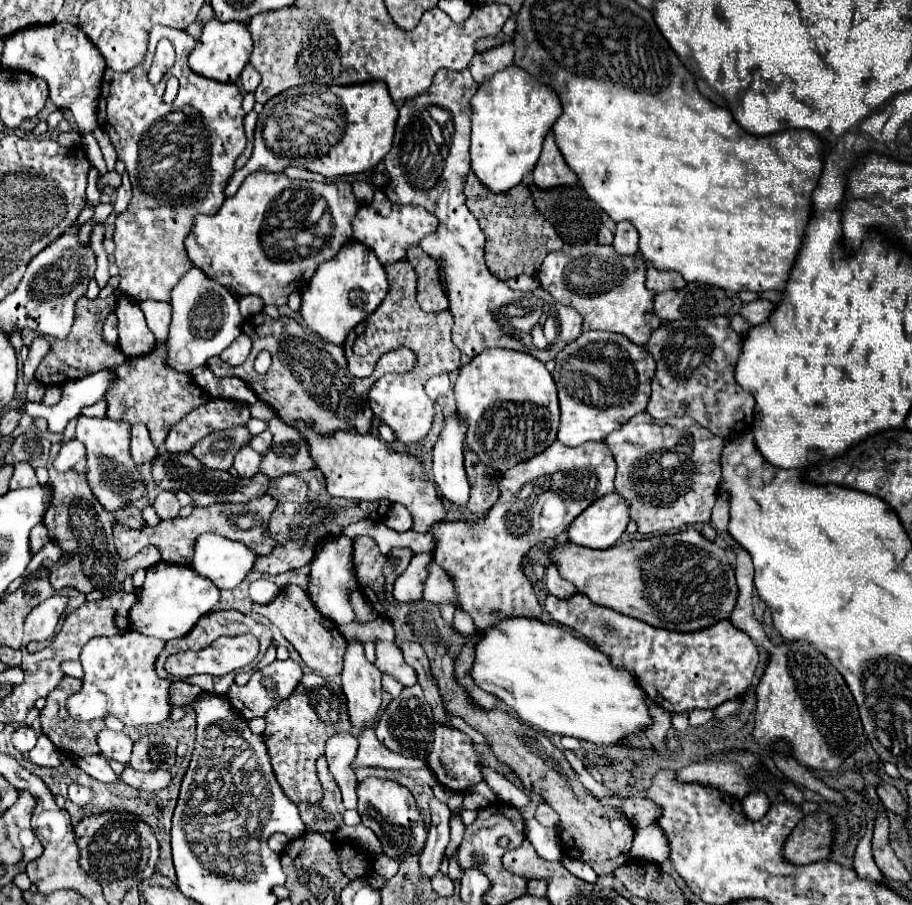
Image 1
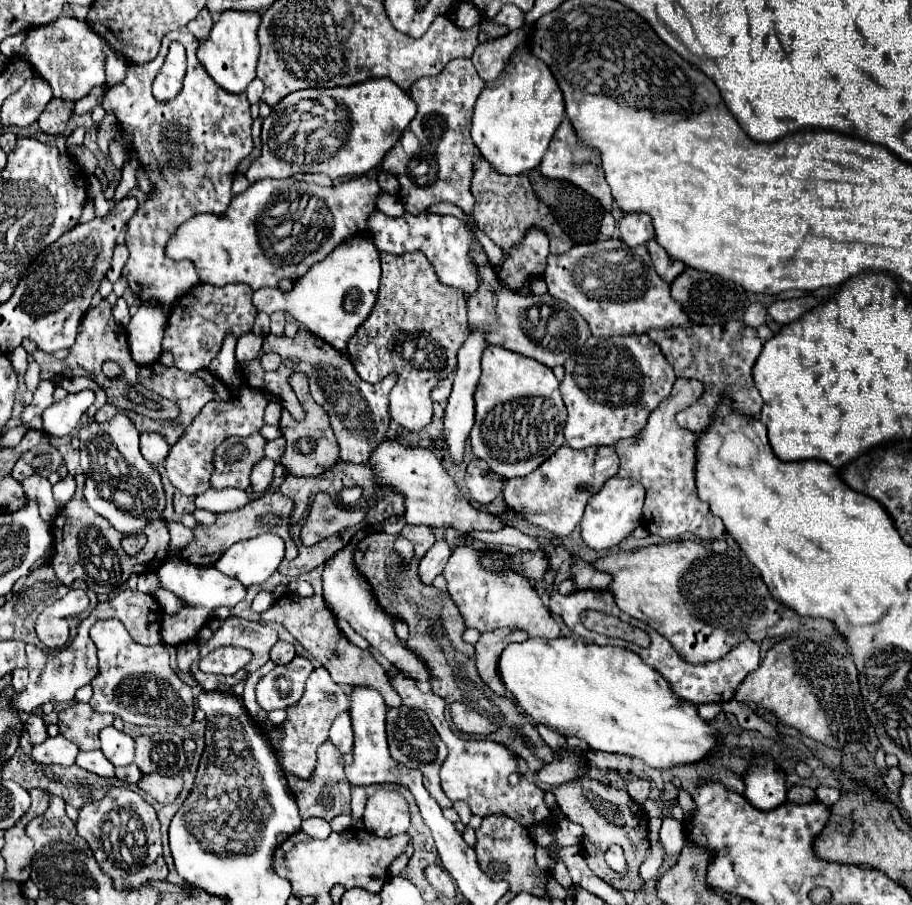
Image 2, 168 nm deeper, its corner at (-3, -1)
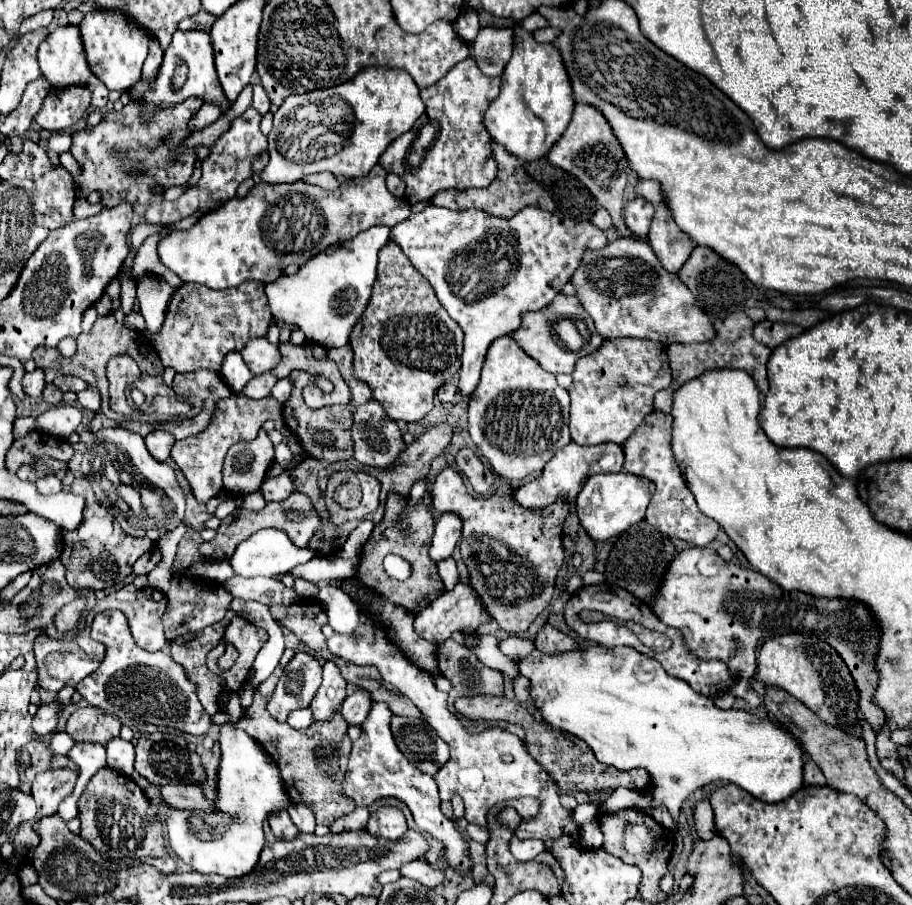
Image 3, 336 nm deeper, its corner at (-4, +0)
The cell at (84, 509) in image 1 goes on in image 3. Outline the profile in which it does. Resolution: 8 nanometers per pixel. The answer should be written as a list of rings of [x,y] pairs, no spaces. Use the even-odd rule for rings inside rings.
[[[74,478],[72,492],[84,496],[88,506],[84,508],[86,518],[76,530],[64,530],[64,548],[60,554],[60,562],[66,566],[66,580],[72,588],[92,588],[92,590],[104,590],[120,584],[126,576],[132,574],[134,562],[150,552],[154,548],[154,542],[150,538],[134,538],[126,534],[116,518],[104,510],[90,490],[90,482],[86,478]]]

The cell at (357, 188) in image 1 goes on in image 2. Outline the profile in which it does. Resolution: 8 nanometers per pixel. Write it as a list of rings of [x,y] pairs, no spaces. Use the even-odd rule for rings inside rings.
[[[381,193],[379,195],[379,201],[377,201],[377,209],[387,213],[387,215],[403,215],[405,209],[403,209],[403,203],[395,197],[391,197],[389,193]]]

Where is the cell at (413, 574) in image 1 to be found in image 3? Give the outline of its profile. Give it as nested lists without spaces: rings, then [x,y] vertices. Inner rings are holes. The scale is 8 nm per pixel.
[[[450,512],[442,514],[440,520],[436,522],[436,532],[434,532],[432,546],[430,546],[430,558],[434,562],[450,558],[460,534],[462,534],[460,518],[456,514],[450,514]]]

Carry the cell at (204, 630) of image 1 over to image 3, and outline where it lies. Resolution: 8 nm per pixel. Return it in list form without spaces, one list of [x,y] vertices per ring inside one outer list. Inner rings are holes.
[[[234,616],[230,620],[230,624],[226,626],[220,644],[208,653],[206,666],[210,671],[220,674],[224,678],[224,684],[226,684],[228,690],[236,692],[248,680],[248,674],[252,670],[252,662],[256,660],[256,654],[258,654],[260,646],[264,646],[266,638],[268,638],[268,634],[264,630],[252,626],[248,620],[244,620],[240,616]],[[226,644],[236,646],[236,650],[240,652],[240,656],[236,660],[236,674],[230,674],[230,672],[224,672],[220,668],[216,668],[216,658],[224,652]]]

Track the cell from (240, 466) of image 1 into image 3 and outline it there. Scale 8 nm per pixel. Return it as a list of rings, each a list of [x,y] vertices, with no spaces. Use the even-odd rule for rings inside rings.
[[[282,472],[280,476],[276,478],[266,478],[262,488],[260,488],[262,496],[266,498],[266,502],[274,502],[274,500],[286,500],[292,492],[294,492],[294,486],[292,486],[292,480],[290,480],[290,474]]]

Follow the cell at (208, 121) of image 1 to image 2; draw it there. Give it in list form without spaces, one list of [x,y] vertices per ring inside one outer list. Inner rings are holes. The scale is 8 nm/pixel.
[[[187,27],[167,33],[159,55],[149,63],[131,65],[127,79],[117,87],[107,89],[103,99],[105,111],[113,109],[119,125],[133,133],[133,149],[139,155],[149,181],[157,189],[129,221],[125,243],[131,255],[123,273],[129,279],[131,291],[141,301],[151,299],[161,305],[171,305],[179,295],[183,295],[183,291],[189,291],[199,283],[191,263],[173,263],[165,257],[165,243],[187,219],[199,213],[223,213],[229,207],[233,197],[231,183],[237,165],[253,149],[253,117],[247,95],[231,95],[223,91],[199,63],[195,55],[197,47],[199,41]],[[171,41],[179,41],[187,49],[187,75],[181,95],[161,103],[153,97],[151,85],[167,57]]]

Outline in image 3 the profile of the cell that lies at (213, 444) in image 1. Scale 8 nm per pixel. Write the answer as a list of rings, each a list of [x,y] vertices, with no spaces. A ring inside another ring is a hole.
[[[264,430],[252,442],[232,444],[224,460],[224,490],[240,496],[260,490],[272,462],[274,446]]]

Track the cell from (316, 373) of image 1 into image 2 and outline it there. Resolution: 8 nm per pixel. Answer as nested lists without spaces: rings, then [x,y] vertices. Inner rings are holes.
[[[301,329],[297,331],[297,335],[293,339],[289,337],[275,337],[273,333],[269,333],[265,337],[265,353],[275,351],[281,355],[281,365],[277,371],[265,371],[259,363],[259,359],[251,361],[251,363],[241,363],[241,371],[243,371],[243,379],[249,387],[253,389],[265,389],[273,395],[277,395],[283,403],[283,407],[287,411],[291,411],[293,419],[299,421],[299,417],[303,417],[301,405],[289,385],[289,375],[295,371],[305,371],[309,375],[311,381],[311,395],[313,399],[319,401],[319,405],[323,405],[323,409],[331,415],[331,425],[335,431],[335,437],[339,441],[341,447],[341,461],[351,461],[351,463],[367,463],[371,453],[375,451],[377,445],[381,445],[387,437],[387,429],[389,429],[389,391],[395,385],[397,377],[391,373],[387,375],[381,383],[371,385],[365,383],[357,371],[353,369],[353,365],[341,357],[341,353],[337,349],[333,349],[329,343],[325,343],[323,339],[311,335],[311,331]]]

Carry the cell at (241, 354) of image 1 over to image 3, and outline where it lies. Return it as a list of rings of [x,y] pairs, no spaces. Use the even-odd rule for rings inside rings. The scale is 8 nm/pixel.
[[[250,338],[248,346],[244,346],[240,354],[252,374],[264,374],[272,370],[280,360],[278,346],[270,344],[268,338]]]

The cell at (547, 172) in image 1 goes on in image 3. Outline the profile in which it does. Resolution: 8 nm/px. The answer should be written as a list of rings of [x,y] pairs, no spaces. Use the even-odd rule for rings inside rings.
[[[576,104],[566,132],[560,136],[560,140],[548,152],[548,162],[556,168],[562,168],[562,170],[574,174],[594,194],[594,198],[612,214],[614,226],[618,228],[618,232],[624,236],[632,236],[624,226],[622,212],[620,212],[624,188],[632,180],[632,170],[628,168],[624,152],[622,152],[618,140],[614,138],[610,124],[596,108],[592,108],[588,104]]]

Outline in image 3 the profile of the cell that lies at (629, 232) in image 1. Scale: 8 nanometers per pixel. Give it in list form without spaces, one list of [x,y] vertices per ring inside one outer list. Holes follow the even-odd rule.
[[[634,198],[624,208],[624,224],[626,224],[626,228],[636,238],[642,238],[642,240],[648,236],[652,216],[654,216],[652,204],[648,200],[644,200],[644,198]]]

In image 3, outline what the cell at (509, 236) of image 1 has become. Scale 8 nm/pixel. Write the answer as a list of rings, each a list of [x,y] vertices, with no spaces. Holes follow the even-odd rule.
[[[492,142],[492,154],[494,154],[494,160],[498,164],[498,174],[494,178],[494,182],[482,190],[478,188],[468,188],[464,192],[458,192],[458,190],[440,190],[436,192],[432,198],[430,198],[430,204],[434,206],[446,206],[446,208],[452,208],[452,210],[458,210],[458,206],[474,206],[490,216],[498,216],[498,218],[512,218],[516,212],[520,212],[522,208],[526,206],[538,206],[546,212],[552,212],[556,206],[554,206],[554,200],[550,198],[550,194],[542,188],[542,184],[538,184],[536,180],[532,180],[522,162],[518,158],[512,158],[512,154],[508,154],[502,146],[498,146],[496,142]]]

